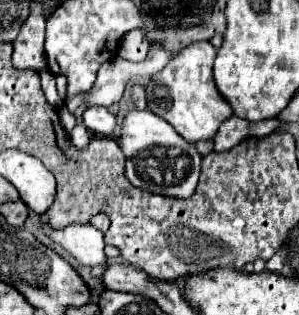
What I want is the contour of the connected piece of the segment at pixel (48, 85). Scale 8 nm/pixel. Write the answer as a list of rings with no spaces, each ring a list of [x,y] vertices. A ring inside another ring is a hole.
[[[43,68],[39,74],[41,74],[41,86],[43,86],[43,92],[45,92],[47,100],[49,100],[53,106],[61,106],[63,100],[57,96],[57,90],[55,90],[55,76],[53,76],[53,74],[47,74],[47,68]]]

